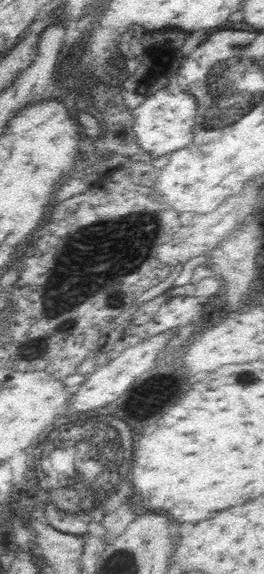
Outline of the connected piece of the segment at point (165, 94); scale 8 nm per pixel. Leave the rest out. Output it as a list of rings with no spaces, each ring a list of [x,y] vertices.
[[[164,88],[150,94],[144,103],[133,109],[132,129],[136,133],[138,145],[155,157],[167,156],[173,151],[188,147],[194,137],[197,107],[195,97],[185,91],[174,94]]]

